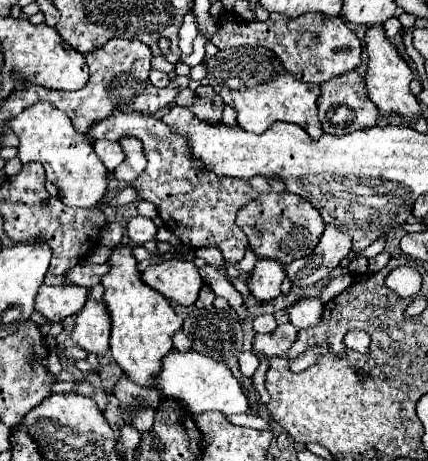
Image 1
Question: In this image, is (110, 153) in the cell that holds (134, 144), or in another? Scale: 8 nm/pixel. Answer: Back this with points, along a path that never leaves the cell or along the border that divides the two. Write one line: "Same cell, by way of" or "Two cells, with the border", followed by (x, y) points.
Two cells, with the border (110, 174), (115, 170), (115, 167), (118, 167), (123, 162), (124, 159), (123, 148), (121, 147), (121, 143), (119, 142)

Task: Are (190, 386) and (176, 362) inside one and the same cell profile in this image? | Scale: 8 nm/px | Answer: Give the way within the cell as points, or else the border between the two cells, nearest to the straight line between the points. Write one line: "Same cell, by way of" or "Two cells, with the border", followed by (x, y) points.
Same cell, by way of (176, 376)

